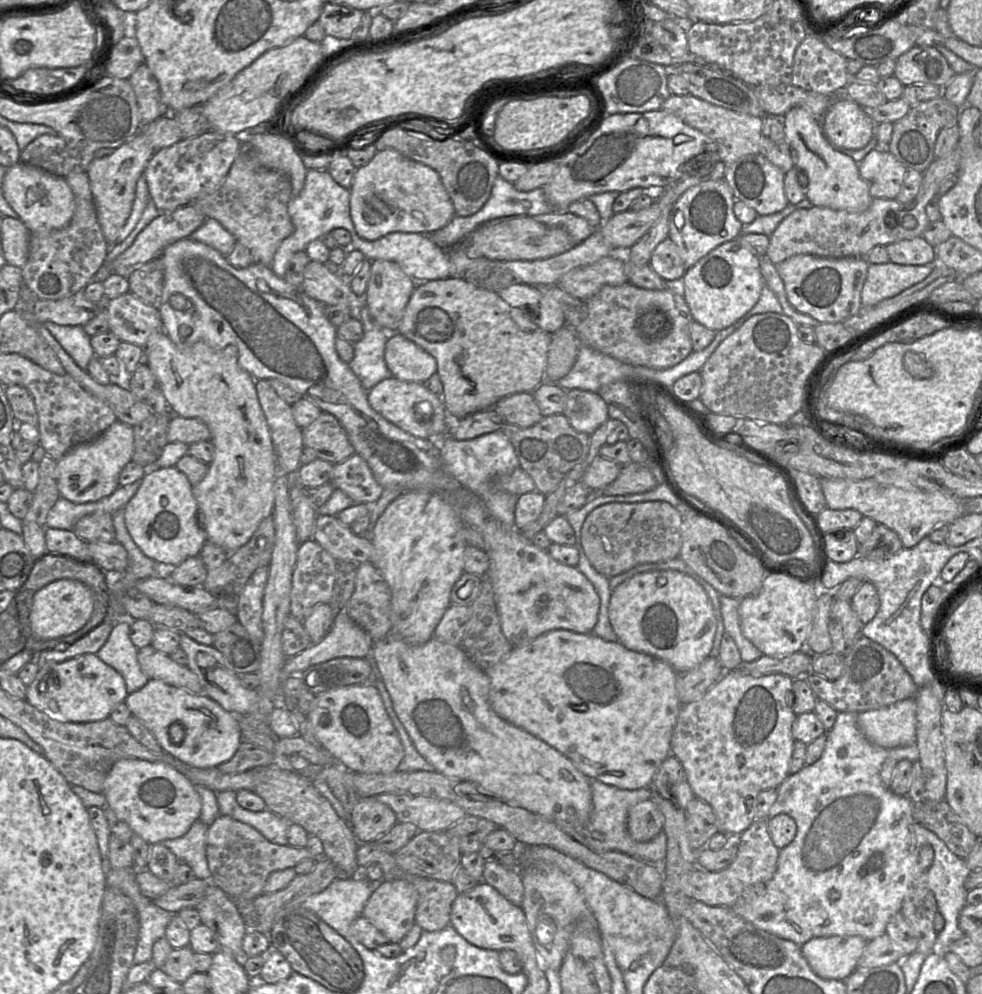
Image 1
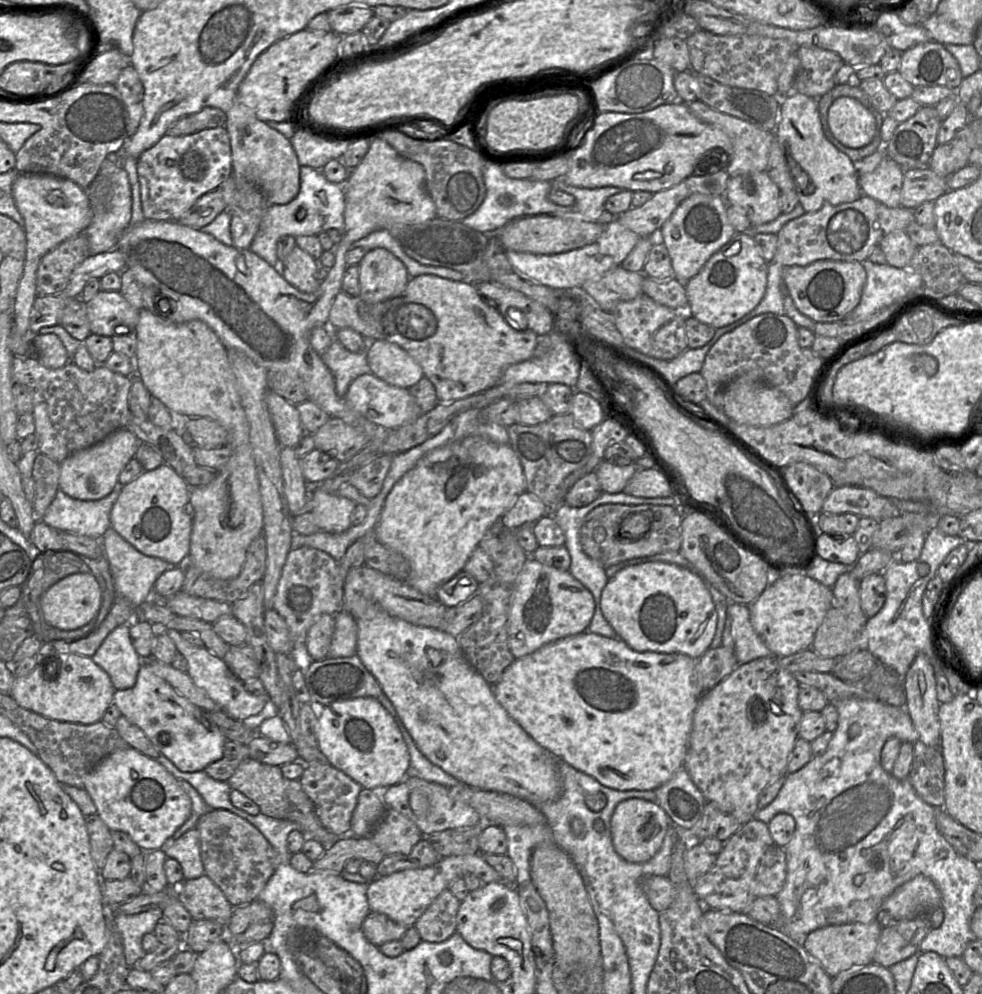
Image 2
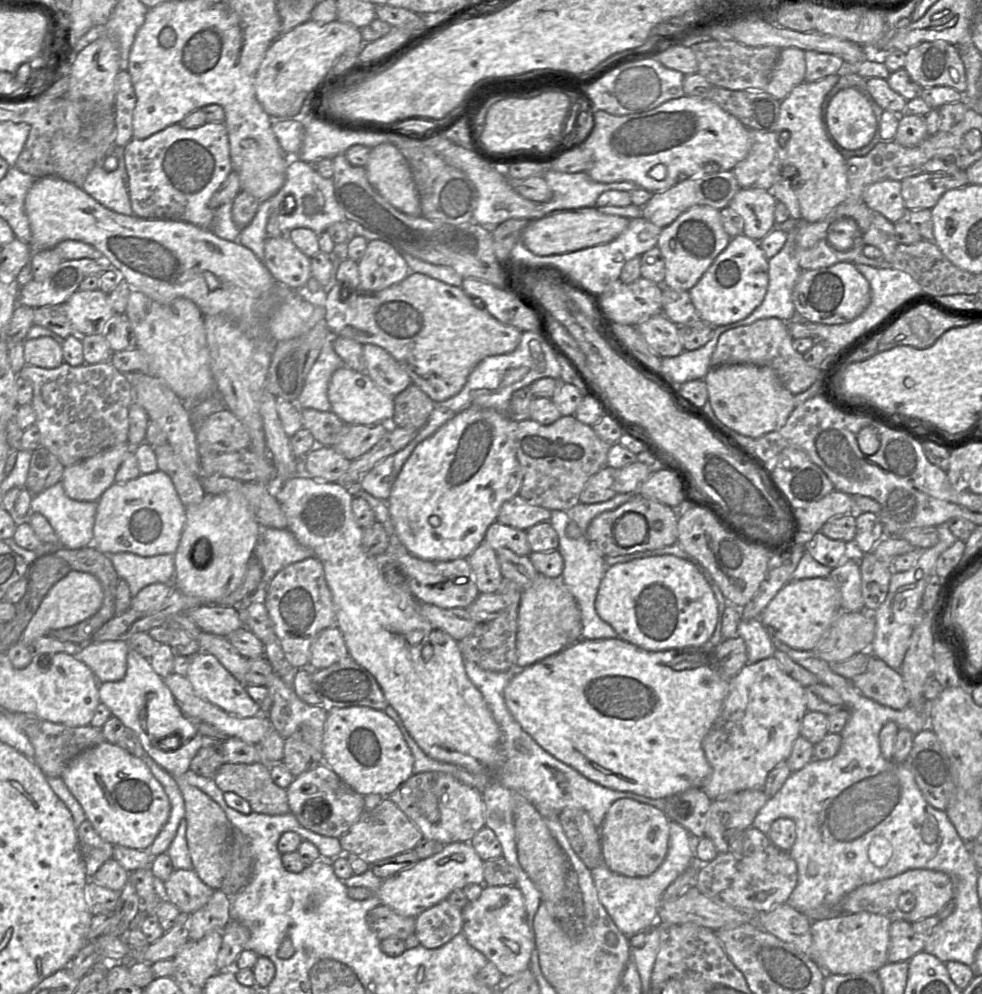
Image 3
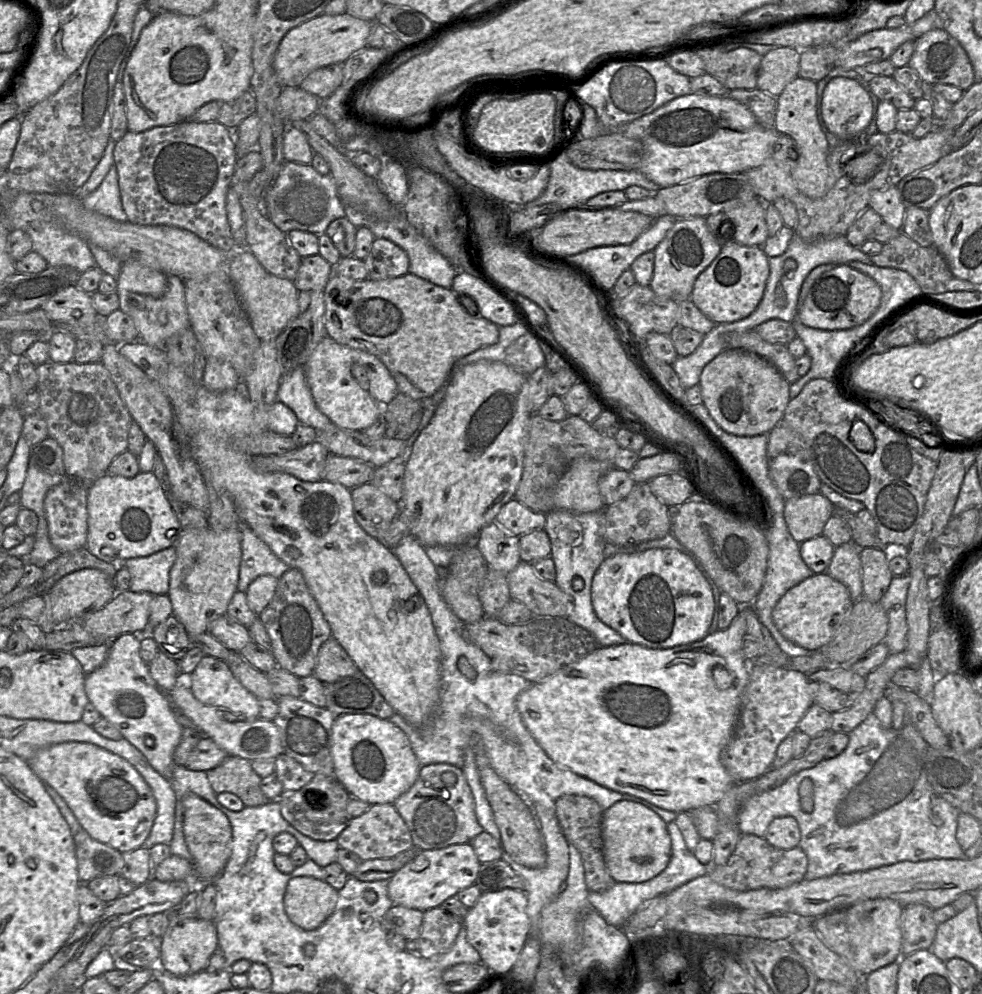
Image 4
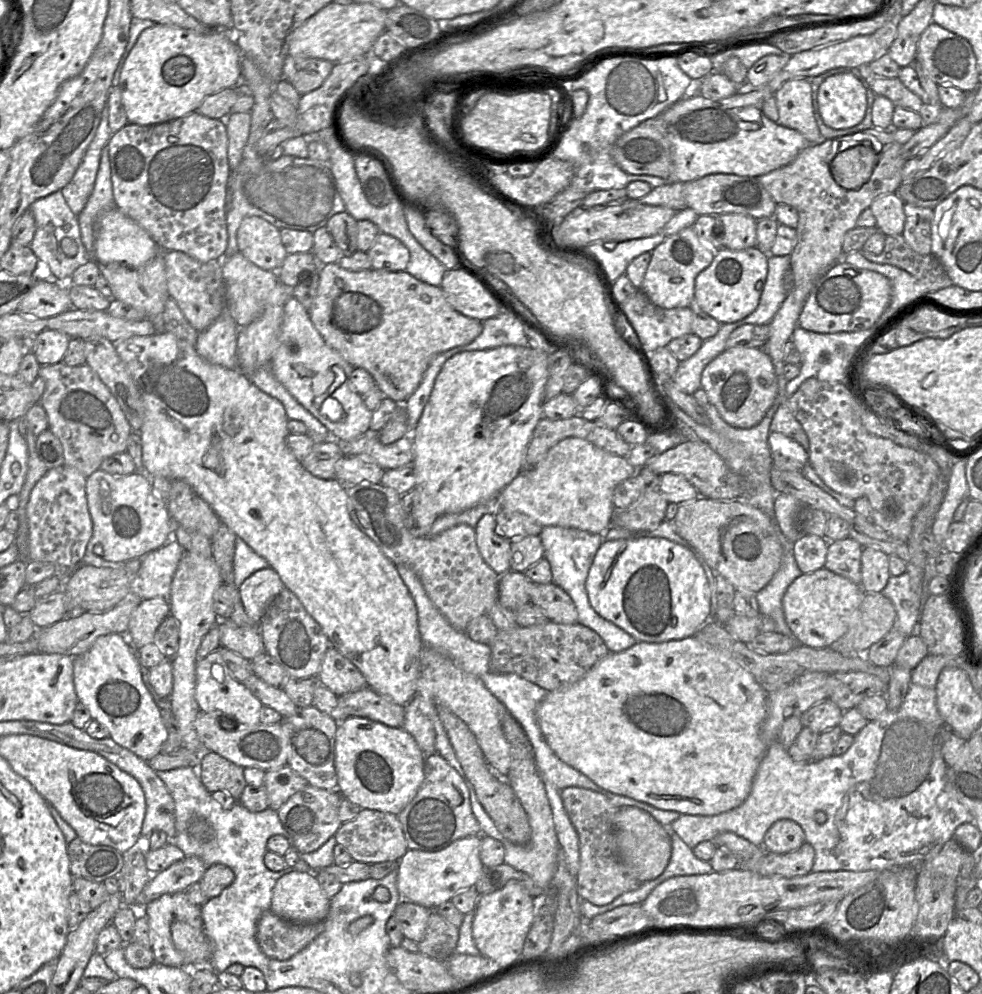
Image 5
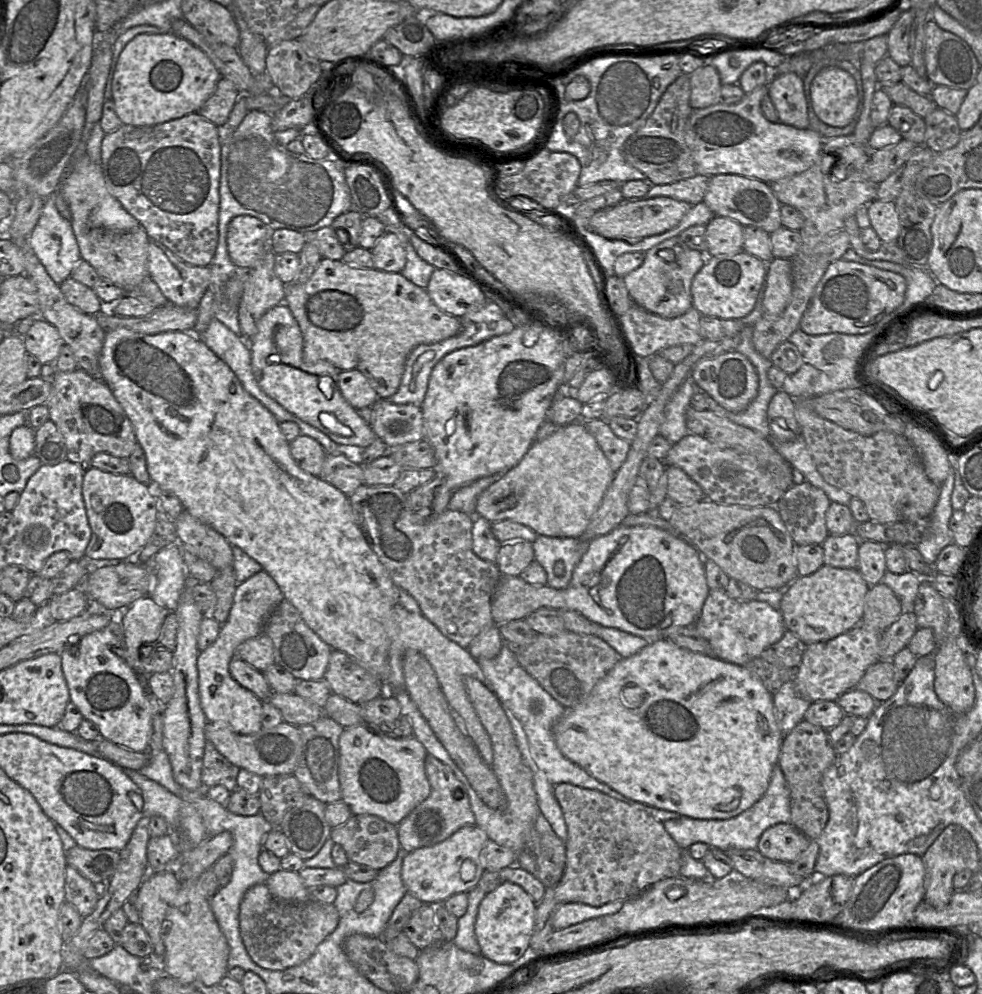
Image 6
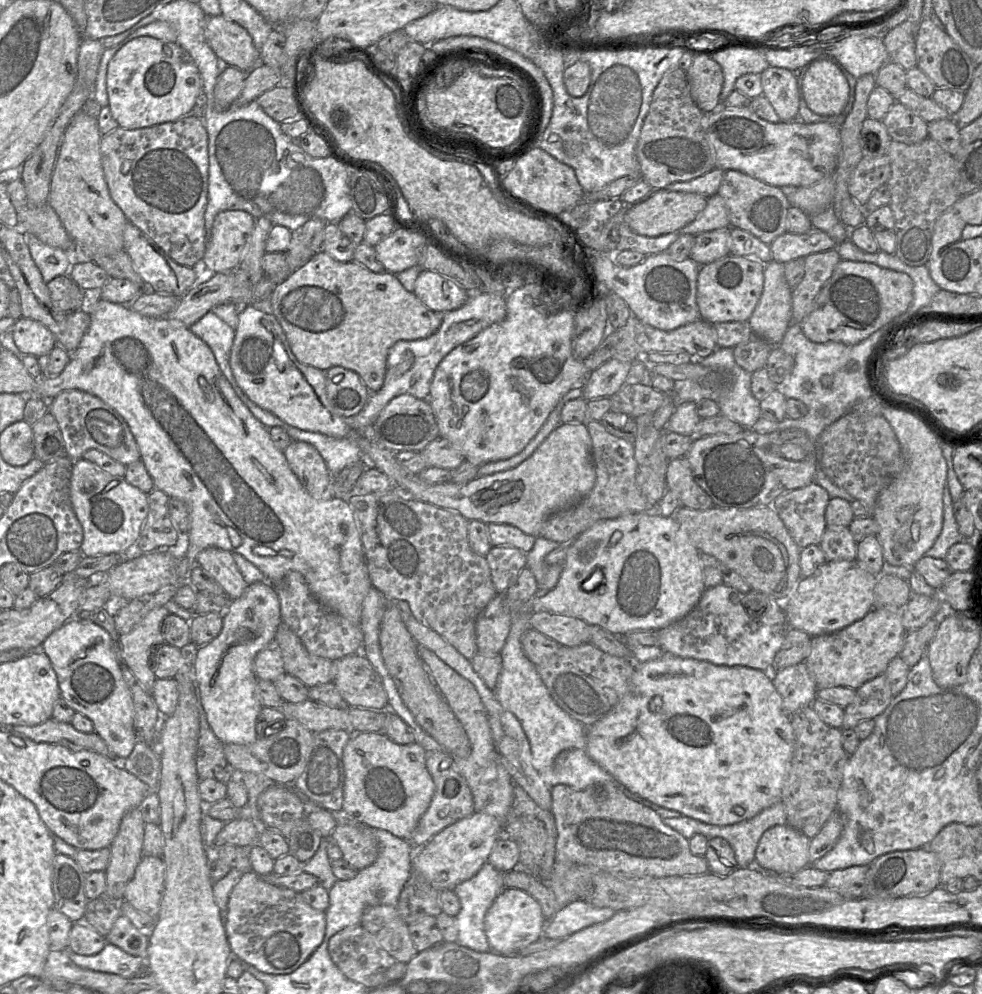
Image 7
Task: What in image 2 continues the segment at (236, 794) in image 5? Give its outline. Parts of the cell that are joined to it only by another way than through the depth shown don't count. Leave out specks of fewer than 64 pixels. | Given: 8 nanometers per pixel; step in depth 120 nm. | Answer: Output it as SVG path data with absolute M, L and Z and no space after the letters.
M251 758L243 760L234 774L227 780L233 790L238 790L254 801L260 813L266 816L297 823L307 838L320 842L325 850L331 848L340 839L324 828L314 808L313 802L303 791L299 780L289 780L281 772L280 766L272 766L255 761Z

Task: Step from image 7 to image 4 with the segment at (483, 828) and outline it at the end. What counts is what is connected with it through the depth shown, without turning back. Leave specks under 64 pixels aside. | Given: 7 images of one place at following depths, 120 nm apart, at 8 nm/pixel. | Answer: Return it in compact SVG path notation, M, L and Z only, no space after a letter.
M471 843L454 844L441 849L419 850L416 856L389 879L388 895L394 904L426 911L439 907L451 896L475 884L479 861Z

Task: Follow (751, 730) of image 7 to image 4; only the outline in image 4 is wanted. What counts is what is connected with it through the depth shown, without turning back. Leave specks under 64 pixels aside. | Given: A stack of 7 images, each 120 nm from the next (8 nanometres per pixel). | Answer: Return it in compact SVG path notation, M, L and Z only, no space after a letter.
M742 607L727 629L711 632L708 635L706 635L703 639L691 644L683 644L672 648L650 648L640 644L634 644L634 643L625 641L621 644L608 646L608 647L599 646L588 655L561 668L560 670L558 670L557 672L549 676L548 678L545 678L543 681L539 683L531 684L526 690L522 691L518 695L516 699L516 707L518 712L521 715L521 718L525 727L532 735L532 737L536 740L536 742L539 744L539 746L545 751L545 753L554 762L564 767L567 767L569 770L573 771L574 773L582 777L585 777L607 789L610 789L619 793L623 793L623 794L636 796L638 798L642 798L662 809L673 811L675 813L689 812L691 810L694 810L699 807L704 807L704 806L714 806L723 797L726 791L734 784L730 775L728 774L728 772L726 771L726 769L724 768L721 762L721 754L724 748L726 747L726 745L728 744L728 742L730 741L734 733L734 730L736 728L738 718L740 715L742 693L749 680L749 662L745 659L742 652L742 641L744 640L746 635L747 635L747 607Z

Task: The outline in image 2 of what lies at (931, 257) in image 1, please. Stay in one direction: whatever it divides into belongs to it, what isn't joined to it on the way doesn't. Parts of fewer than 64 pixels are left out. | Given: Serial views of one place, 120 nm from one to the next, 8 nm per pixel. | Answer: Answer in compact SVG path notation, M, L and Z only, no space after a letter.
M902 230L887 234L878 246L885 254L886 263L900 269L909 269L909 263L918 247Z

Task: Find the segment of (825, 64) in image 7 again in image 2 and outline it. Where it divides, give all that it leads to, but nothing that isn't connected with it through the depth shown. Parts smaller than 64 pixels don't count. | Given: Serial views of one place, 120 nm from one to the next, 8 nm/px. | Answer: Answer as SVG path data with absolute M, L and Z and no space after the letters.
M837 98L829 108L828 126L845 147L860 149L873 139L876 123L873 115L856 99Z

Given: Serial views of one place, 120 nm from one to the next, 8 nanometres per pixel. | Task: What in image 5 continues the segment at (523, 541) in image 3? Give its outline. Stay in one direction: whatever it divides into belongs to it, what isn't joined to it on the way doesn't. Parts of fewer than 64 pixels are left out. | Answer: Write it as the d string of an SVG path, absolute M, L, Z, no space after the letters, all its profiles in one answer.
M493 512L484 514L475 527L475 539L483 560L502 576L510 570L511 541L496 533L496 524Z

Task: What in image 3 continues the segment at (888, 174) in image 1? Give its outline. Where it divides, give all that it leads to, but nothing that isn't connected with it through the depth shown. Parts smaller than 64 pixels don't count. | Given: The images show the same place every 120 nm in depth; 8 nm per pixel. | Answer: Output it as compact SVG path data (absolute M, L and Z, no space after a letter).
M883 180L869 185L863 193L863 202L892 223L906 219L900 181Z

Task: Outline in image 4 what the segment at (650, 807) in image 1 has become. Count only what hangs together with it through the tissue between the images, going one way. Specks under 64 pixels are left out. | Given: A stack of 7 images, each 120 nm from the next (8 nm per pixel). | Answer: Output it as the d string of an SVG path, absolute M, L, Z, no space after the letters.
M621 800L602 816L602 847L610 875L616 882L640 883L660 874L671 858L671 839L667 824L648 807Z

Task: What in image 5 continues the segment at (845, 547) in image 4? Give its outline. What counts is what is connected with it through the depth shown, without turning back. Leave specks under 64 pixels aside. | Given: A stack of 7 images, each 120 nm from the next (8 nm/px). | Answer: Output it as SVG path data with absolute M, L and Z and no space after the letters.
M854 539L829 541L825 568L855 584L861 585L861 556L863 547Z

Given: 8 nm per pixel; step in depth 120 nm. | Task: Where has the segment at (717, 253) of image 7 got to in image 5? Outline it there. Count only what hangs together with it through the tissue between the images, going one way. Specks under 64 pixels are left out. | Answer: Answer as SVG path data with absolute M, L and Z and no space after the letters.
M722 214L718 224L723 227L721 237L722 248L730 250L745 250L756 246L757 220L743 214Z

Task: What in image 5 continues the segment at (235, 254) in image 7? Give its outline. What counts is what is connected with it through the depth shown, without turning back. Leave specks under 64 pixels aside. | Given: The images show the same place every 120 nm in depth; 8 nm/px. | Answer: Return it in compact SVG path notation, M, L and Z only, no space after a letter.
M248 216L242 220L237 230L237 246L238 252L265 271L277 272L288 255L281 242L280 230L256 216Z

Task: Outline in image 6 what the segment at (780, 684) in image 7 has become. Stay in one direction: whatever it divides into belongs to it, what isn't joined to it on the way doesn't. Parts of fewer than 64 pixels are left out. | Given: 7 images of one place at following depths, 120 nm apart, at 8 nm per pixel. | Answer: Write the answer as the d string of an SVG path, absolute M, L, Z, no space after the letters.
M794 681L784 683L773 695L777 725L783 734L789 733L804 718L810 702L796 692Z

